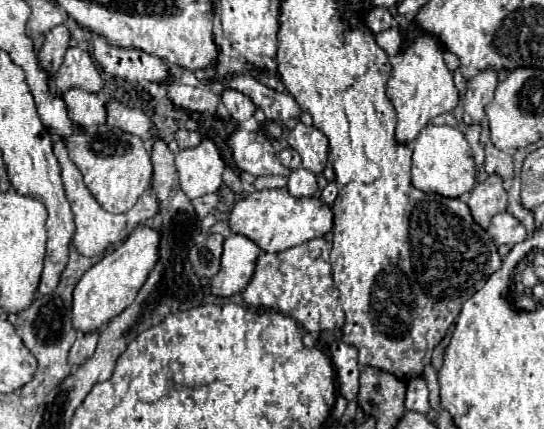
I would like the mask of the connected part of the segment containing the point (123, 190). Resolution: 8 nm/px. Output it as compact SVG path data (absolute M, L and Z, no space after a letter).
M79 130L65 138L65 146L69 150L71 162L83 174L83 182L93 194L93 198L101 204L103 210L111 214L127 212L137 198L149 190L151 184L151 158L143 146L139 136L127 134L123 130Z

